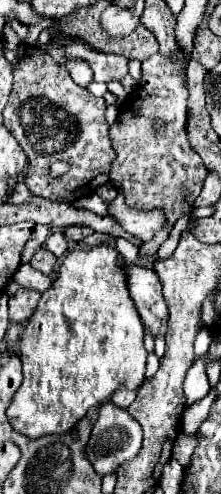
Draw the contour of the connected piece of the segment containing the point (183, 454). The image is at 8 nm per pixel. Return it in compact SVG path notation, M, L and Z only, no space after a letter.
M180 432L173 444L173 456L183 464L183 468L189 468L191 464L191 454L195 450L195 446L199 444L197 436L187 436L184 432Z

